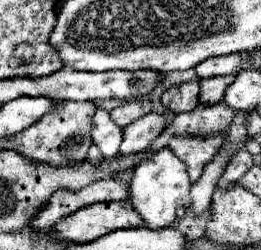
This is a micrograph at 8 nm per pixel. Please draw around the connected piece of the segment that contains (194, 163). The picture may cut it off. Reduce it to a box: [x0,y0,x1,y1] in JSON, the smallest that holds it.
[169,135,223,183]

